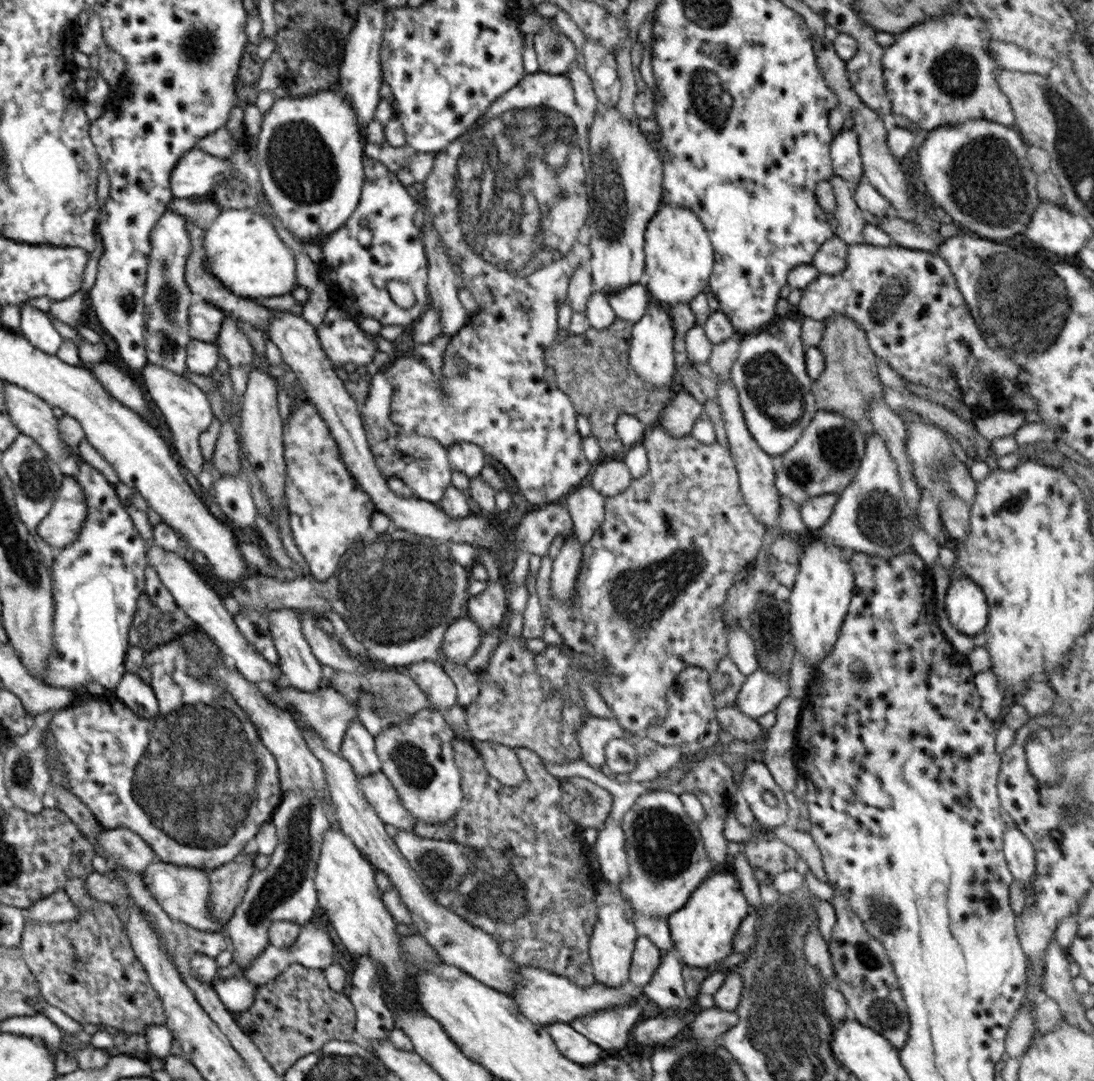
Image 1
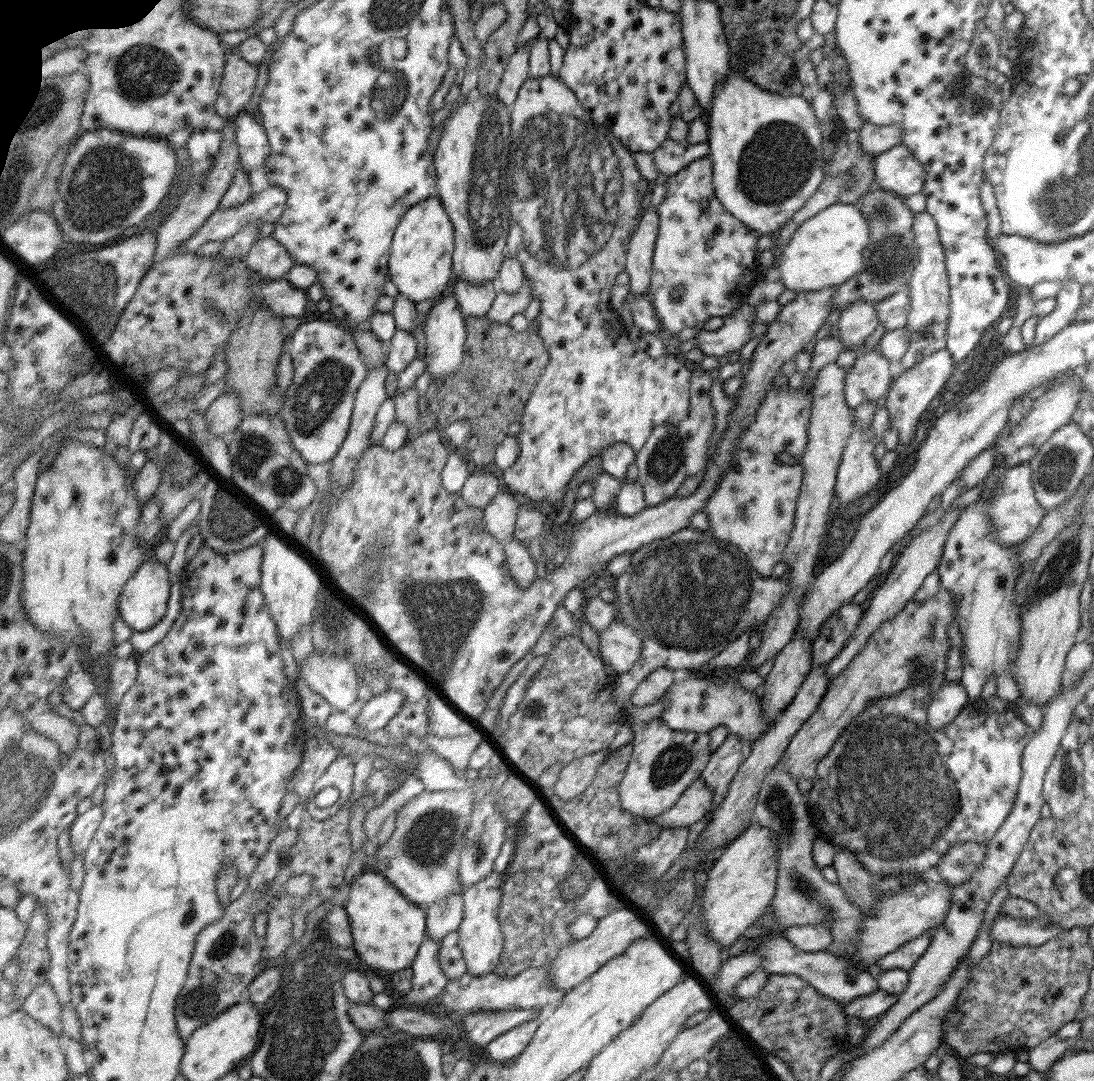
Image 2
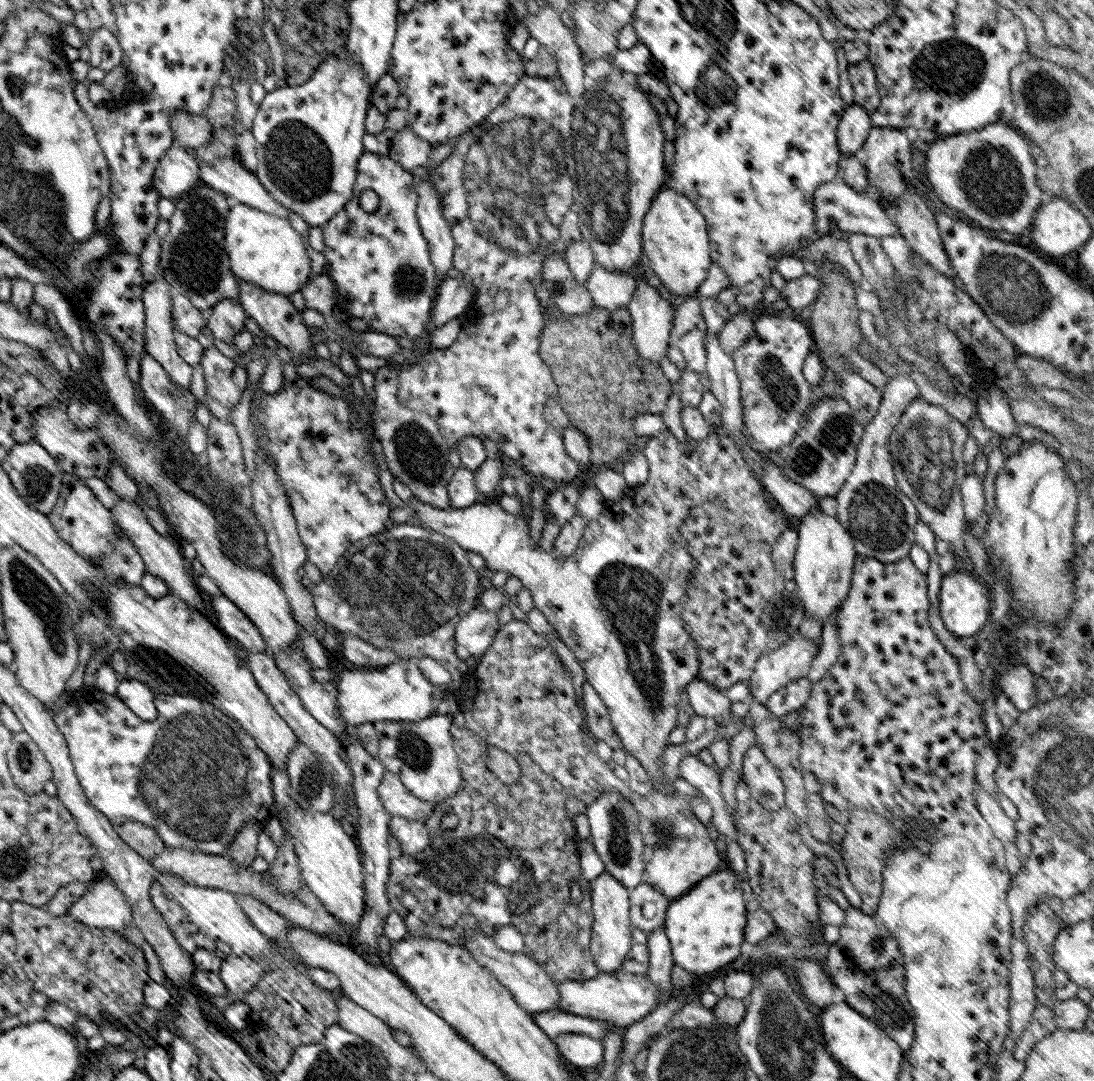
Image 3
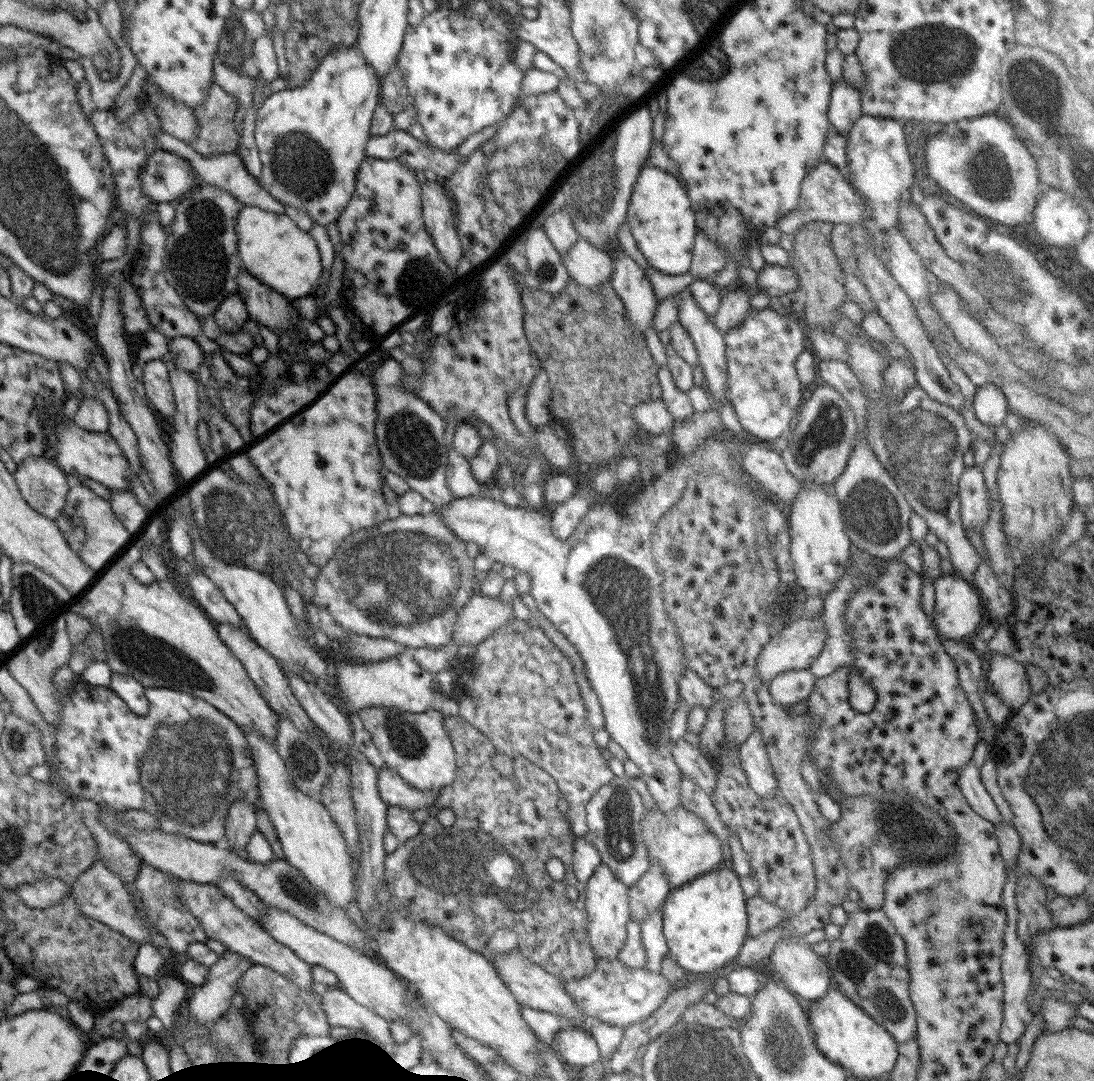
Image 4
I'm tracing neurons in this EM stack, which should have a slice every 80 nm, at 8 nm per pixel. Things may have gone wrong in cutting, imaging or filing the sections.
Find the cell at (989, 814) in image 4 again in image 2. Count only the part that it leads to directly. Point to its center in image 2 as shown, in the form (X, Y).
(82, 828)

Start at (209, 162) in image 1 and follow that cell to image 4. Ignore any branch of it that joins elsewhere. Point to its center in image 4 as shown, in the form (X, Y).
(168, 177)

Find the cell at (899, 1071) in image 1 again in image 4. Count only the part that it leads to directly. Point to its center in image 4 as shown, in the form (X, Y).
(844, 1033)

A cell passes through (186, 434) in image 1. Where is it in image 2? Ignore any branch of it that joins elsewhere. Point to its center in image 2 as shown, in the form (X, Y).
(913, 391)

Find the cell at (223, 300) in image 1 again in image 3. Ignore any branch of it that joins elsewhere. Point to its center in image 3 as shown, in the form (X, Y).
(194, 260)

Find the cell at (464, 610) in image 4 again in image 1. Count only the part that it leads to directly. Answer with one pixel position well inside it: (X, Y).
(464, 638)

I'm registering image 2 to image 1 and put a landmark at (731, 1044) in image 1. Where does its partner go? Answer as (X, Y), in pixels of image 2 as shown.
(358, 1044)

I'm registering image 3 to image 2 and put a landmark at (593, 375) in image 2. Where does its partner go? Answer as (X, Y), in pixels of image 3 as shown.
(493, 374)

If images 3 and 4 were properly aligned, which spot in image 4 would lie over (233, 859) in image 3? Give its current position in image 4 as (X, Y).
(228, 853)

